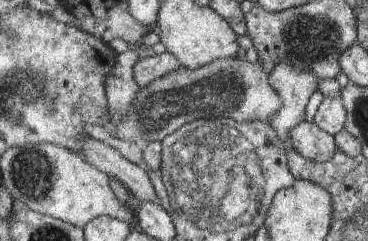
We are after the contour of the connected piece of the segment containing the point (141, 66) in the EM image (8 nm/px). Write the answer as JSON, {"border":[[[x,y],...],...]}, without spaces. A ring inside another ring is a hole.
{"border":[[[167,49],[161,54],[150,53],[149,56],[141,57],[136,62],[135,80],[140,87],[144,87],[180,67],[179,59]]]}

